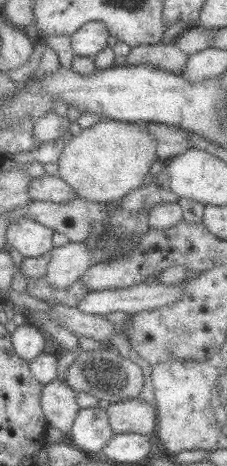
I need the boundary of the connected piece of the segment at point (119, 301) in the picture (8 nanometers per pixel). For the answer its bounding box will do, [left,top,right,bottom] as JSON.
[77,283,182,316]

